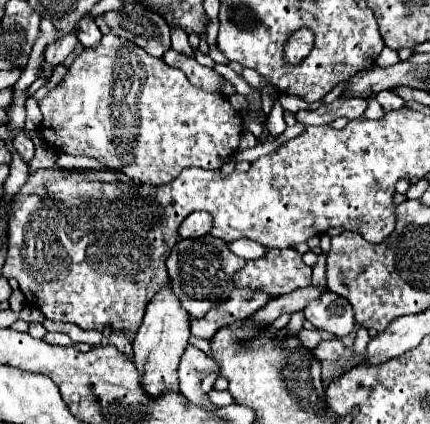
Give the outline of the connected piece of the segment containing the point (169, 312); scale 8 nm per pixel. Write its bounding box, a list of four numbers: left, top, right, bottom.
[133,287,189,397]

